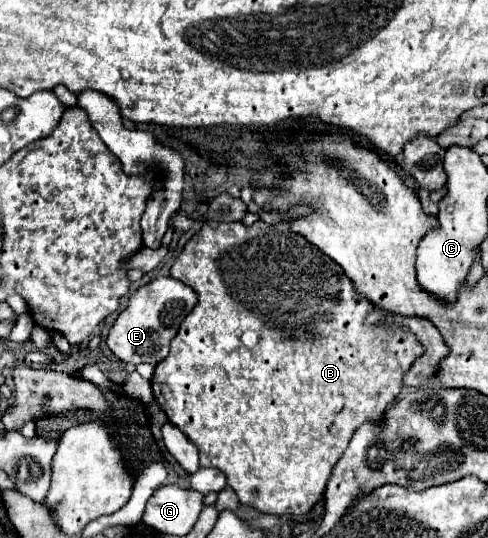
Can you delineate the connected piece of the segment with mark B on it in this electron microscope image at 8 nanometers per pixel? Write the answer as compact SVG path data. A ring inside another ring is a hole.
M260 220L252 226L244 226L242 222L230 222L230 224L220 224L216 228L204 224L202 230L194 238L190 238L182 254L176 258L170 276L194 288L194 292L198 294L198 304L184 318L178 334L172 338L168 358L164 358L154 370L152 390L156 402L166 412L168 420L176 428L180 428L186 434L186 438L198 448L200 466L212 466L226 474L226 482L236 492L240 504L252 506L264 514L280 514L280 516L308 514L312 506L322 498L326 480L332 468L336 466L336 462L340 460L340 456L344 454L354 430L362 422L380 424L384 420L386 410L394 404L396 396L404 386L402 376L410 370L412 362L420 354L424 354L424 346L414 338L414 334L406 334L398 328L388 332L384 328L364 326L364 316L370 310L370 306L364 298L360 298L360 294L356 294L352 280L344 274L344 270L334 260L324 256L316 246L308 244L304 238L290 232L286 222L278 222L274 226Z

